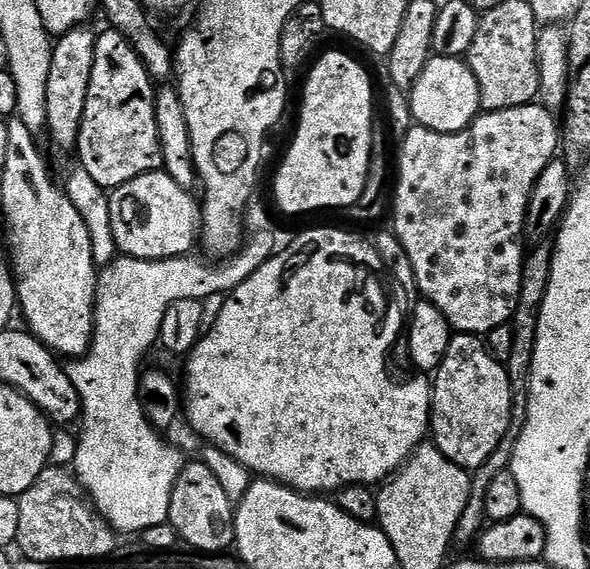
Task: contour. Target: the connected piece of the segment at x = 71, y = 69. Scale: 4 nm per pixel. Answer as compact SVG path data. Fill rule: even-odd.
M84 26L55 39L50 60L50 80L46 80L46 112L48 124L46 134L60 150L71 151L76 145L76 137L82 124L82 112L86 108L86 92L90 88L90 72L94 68L94 48L97 35L91 34Z

